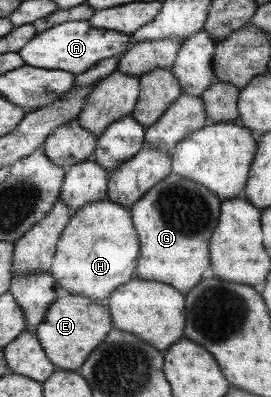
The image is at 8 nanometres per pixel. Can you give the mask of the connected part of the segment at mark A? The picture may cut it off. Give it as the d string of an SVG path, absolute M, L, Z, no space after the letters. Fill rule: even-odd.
M65 21L39 35L35 35L25 47L21 47L19 58L24 65L43 70L61 70L81 74L101 59L108 59L123 52L131 45L129 36L115 31L101 30L87 25L85 21Z

